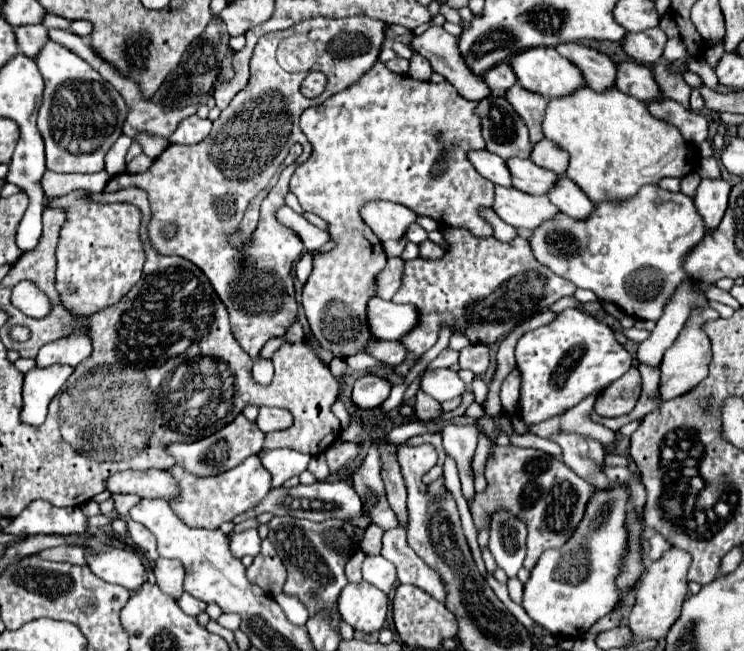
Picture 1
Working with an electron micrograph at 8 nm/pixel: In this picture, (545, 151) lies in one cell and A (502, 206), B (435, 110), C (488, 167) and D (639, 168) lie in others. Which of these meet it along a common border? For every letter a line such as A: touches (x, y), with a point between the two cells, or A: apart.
A: apart
B: apart
C: apart
D: touches (561, 149)

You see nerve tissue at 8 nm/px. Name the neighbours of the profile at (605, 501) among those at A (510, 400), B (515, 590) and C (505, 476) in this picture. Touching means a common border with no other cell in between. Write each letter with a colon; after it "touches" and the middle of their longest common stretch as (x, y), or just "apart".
A: apart
B: touches (522, 593)
C: touches (569, 536)

